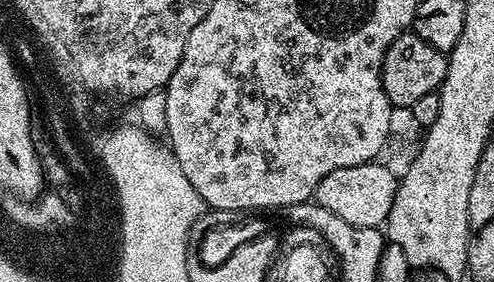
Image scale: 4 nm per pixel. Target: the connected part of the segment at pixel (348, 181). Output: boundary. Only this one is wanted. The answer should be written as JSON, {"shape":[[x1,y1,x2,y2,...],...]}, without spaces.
{"shape":[[370,162,359,166,343,166,339,170,331,170,331,174,327,174,327,178,323,178,323,182,319,182,317,187,315,201,317,200,318,206,326,208,325,212,330,216,343,218,343,222,347,222,351,226,380,229,384,225,387,214,391,214,391,202,395,198,398,181,398,177,393,176,392,170,381,163]]}

